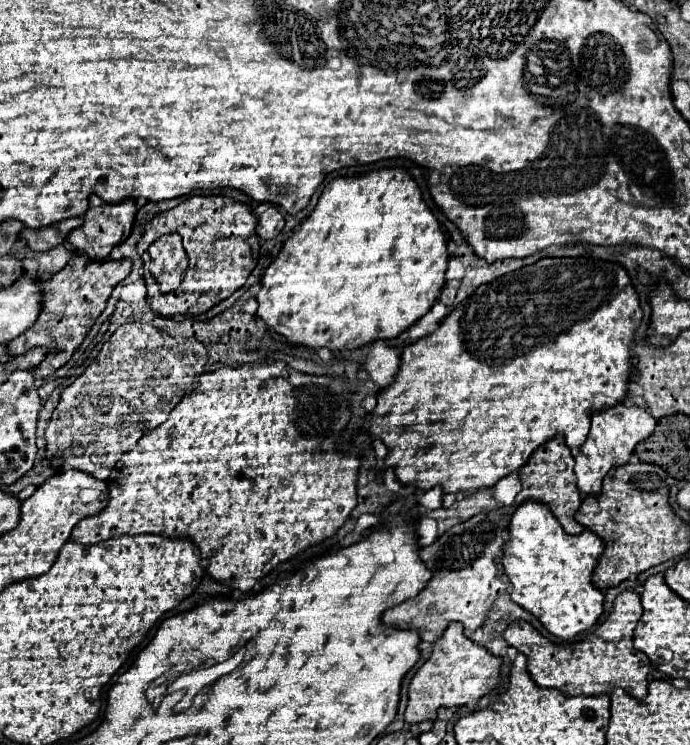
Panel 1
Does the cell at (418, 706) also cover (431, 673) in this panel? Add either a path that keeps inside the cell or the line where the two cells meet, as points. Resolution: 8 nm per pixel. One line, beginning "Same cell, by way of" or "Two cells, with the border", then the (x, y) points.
Same cell, by way of (425, 686)

